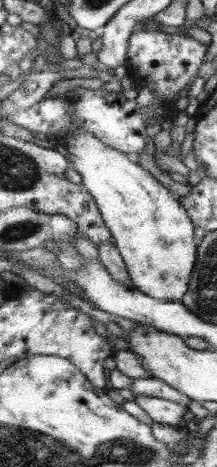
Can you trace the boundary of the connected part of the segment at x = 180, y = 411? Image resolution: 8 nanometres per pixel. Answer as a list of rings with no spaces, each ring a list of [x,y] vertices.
[[[135,396],[135,403],[149,415],[153,422],[176,426],[181,423],[188,407],[175,401],[155,397]]]

